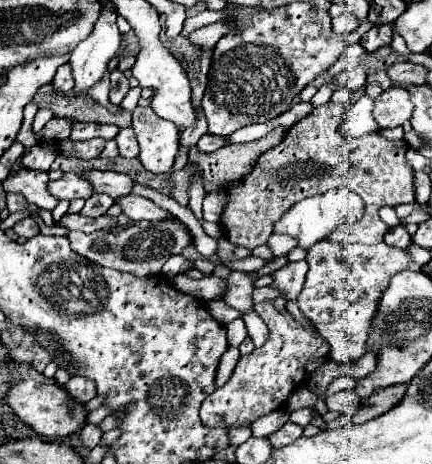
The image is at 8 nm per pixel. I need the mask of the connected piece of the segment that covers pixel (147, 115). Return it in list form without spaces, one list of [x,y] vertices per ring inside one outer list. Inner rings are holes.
[[[137,106],[131,114],[133,130],[141,148],[141,164],[155,174],[171,174],[175,154],[179,152],[177,126],[159,118],[151,106]]]

